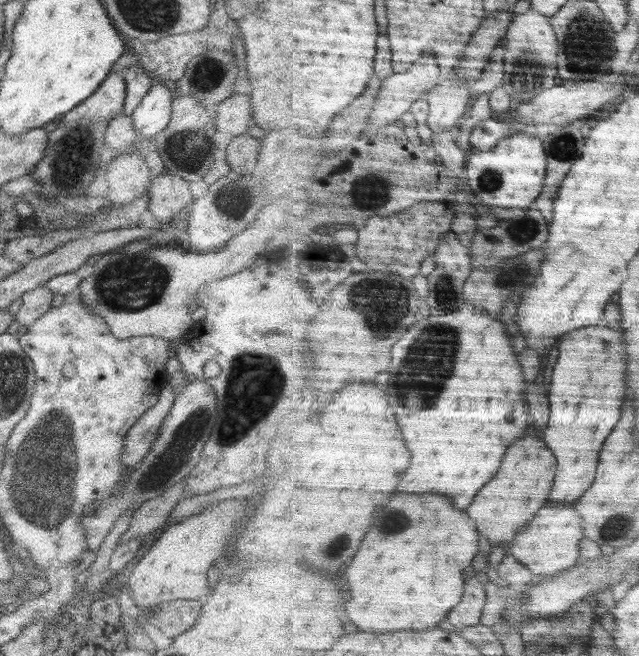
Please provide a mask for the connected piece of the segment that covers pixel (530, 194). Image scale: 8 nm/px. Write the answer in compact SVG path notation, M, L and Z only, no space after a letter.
M519 132L517 135L504 138L498 147L490 152L471 151L467 159L467 177L468 187L471 191L471 197L484 205L490 204L490 209L495 207L503 209L519 208L528 210L530 204L538 200L538 196L544 190L548 172L548 154L540 138L532 138L528 134Z

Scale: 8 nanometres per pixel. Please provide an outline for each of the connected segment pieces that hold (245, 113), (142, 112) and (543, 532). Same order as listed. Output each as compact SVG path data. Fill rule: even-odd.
M230 95L215 106L214 126L222 138L222 132L230 132L234 136L244 134L250 122L250 102L248 96Z
M155 80L148 94L131 114L136 135L152 140L166 128L172 117L174 90L168 83Z
M548 503L537 515L518 531L512 550L508 554L516 556L535 575L557 574L576 566L582 558L582 541L584 541L584 528L582 514L576 506L566 504Z

